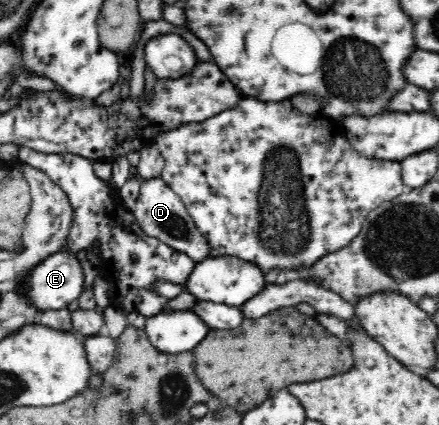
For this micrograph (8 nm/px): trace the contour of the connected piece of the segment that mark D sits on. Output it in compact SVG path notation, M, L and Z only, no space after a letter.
M159 177L141 181L133 216L146 236L159 239L168 247L185 253L194 263L202 263L211 257L210 244L206 236L198 230L181 197L178 197L177 193L174 193L174 190L170 189Z

